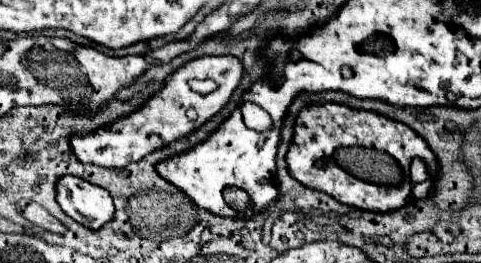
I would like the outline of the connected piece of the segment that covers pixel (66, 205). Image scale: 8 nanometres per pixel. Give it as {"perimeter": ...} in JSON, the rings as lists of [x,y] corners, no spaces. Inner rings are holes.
{"perimeter":[[[62,176],[56,184],[60,208],[90,230],[102,228],[114,218],[114,200],[108,190],[78,176]]]}

